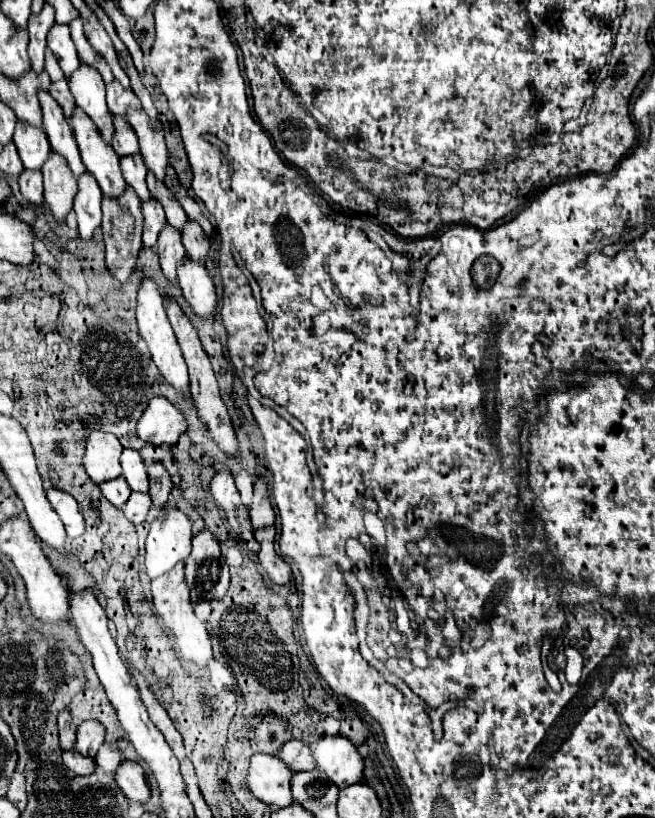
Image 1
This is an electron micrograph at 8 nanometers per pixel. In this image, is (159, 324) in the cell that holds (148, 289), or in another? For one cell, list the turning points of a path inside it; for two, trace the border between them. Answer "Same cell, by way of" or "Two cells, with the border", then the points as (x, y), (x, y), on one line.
Same cell, by way of (155, 321)

